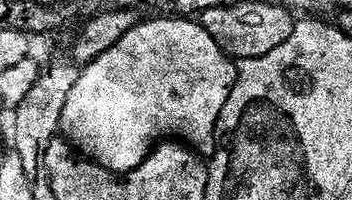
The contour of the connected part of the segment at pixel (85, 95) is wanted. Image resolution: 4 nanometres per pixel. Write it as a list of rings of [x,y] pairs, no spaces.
[[[144,20],[137,27],[133,27],[133,31],[129,31],[129,35],[125,35],[125,39],[121,39],[121,43],[117,43],[117,47],[105,51],[105,55],[96,57],[94,61],[90,62],[90,64],[80,72],[79,78],[77,79],[77,87],[73,87],[73,91],[69,91],[69,103],[65,103],[65,115],[61,115],[59,128],[62,136],[70,141],[72,146],[74,146],[82,156],[86,157],[87,160],[95,161],[101,167],[109,170],[110,173],[131,173],[137,167],[141,167],[143,160],[151,154],[151,150],[164,139],[178,139],[182,144],[194,149],[196,153],[202,155],[204,158],[210,159],[214,157],[221,111],[225,111],[225,103],[229,103],[229,95],[235,86],[237,69],[233,64],[232,58],[224,53],[223,49],[209,35],[209,31],[205,31],[198,20],[151,20],[155,21]]]

